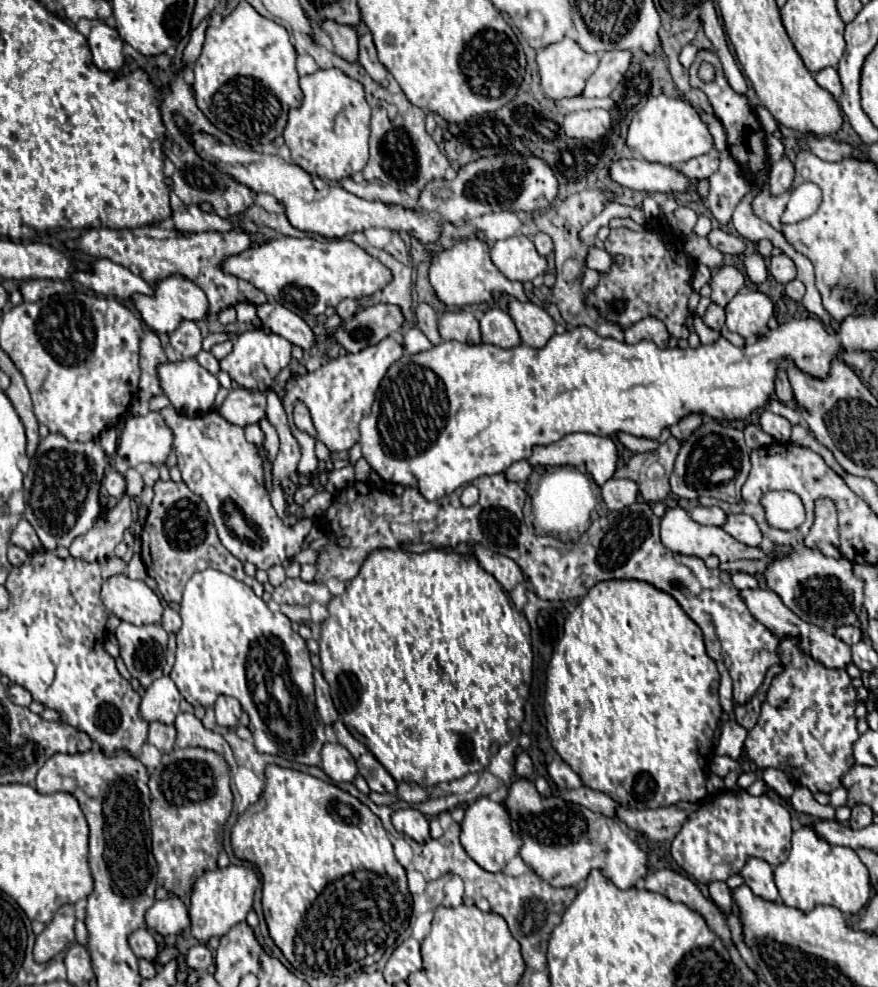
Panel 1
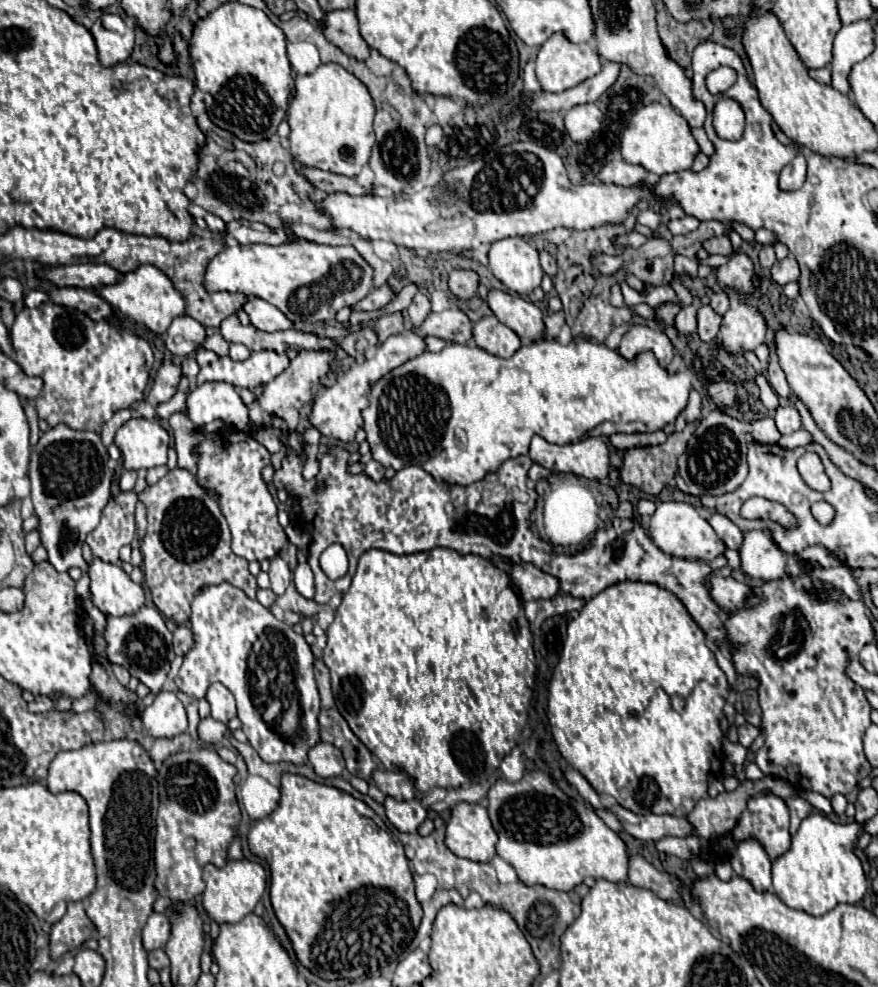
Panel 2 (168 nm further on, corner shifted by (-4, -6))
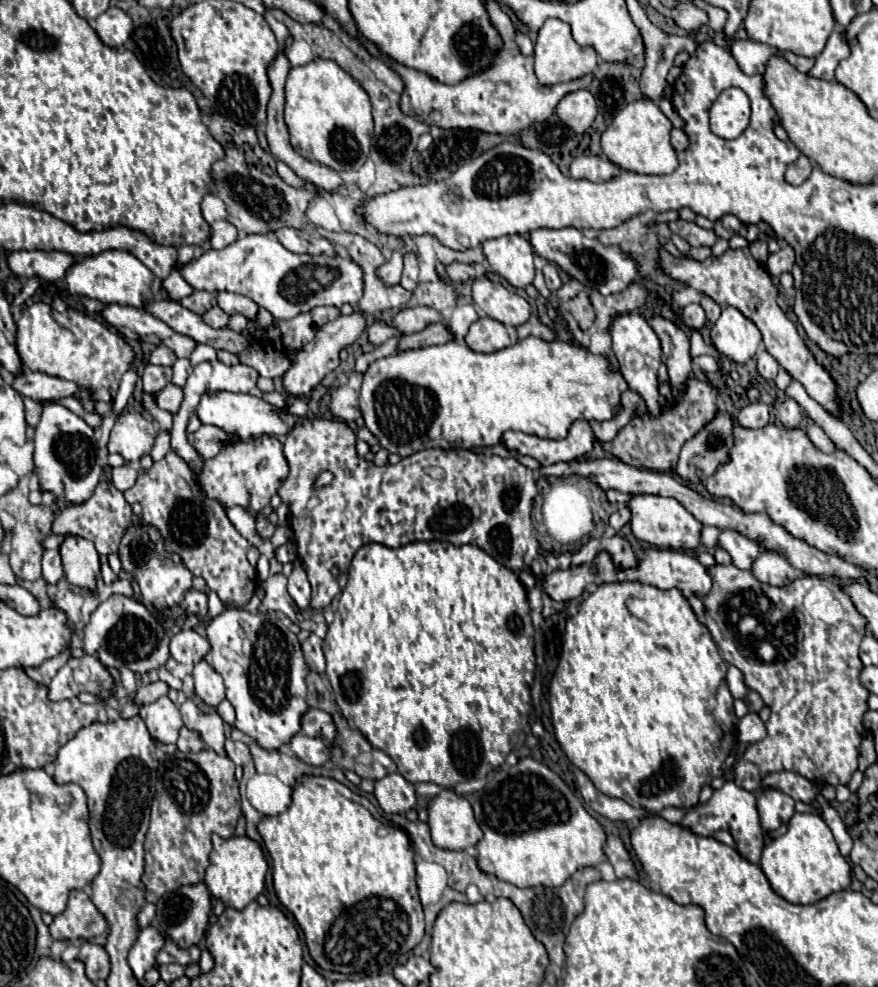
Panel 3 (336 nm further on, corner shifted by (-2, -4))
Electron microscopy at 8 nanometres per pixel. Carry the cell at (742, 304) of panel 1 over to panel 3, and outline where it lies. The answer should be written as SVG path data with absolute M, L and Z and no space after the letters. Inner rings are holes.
M726 306L722 310L720 318L714 322L710 330L710 336L718 352L722 352L726 358L740 364L750 360L762 342L762 336L756 324L748 320L734 306Z

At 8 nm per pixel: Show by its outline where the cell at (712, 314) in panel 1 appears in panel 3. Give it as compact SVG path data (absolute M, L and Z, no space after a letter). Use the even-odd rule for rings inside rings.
M688 304L684 310L682 310L682 318L686 322L688 328L694 328L694 330L700 330L700 328L706 328L708 324L708 318L706 318L706 312L700 304Z

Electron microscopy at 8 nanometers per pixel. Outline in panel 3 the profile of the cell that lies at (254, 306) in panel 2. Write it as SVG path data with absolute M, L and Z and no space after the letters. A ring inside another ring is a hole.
M220 292L218 302L220 302L220 308L230 316L242 314L248 320L256 320L256 316L258 316L258 304L248 296L242 296L236 292Z

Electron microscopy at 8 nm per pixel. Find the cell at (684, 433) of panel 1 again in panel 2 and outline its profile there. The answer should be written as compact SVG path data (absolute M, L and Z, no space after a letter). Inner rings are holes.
M694 386L694 390L690 390L690 398L688 398L688 404L686 404L686 410L682 410L682 414L676 418L676 430L682 430L688 422L694 422L694 420L700 420L702 414L700 414L700 402L702 402L702 396L700 396L700 390Z

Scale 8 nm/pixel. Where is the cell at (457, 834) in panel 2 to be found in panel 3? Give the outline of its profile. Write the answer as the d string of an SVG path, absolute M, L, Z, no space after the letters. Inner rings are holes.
M442 790L430 800L432 842L444 850L466 850L482 840L482 830L474 818L470 802L454 790Z

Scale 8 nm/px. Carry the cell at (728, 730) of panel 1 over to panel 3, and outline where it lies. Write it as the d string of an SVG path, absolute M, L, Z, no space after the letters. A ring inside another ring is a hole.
M746 714L744 718L740 718L740 722L738 722L740 742L754 744L754 742L760 742L764 736L766 736L766 726L758 718L758 714Z

